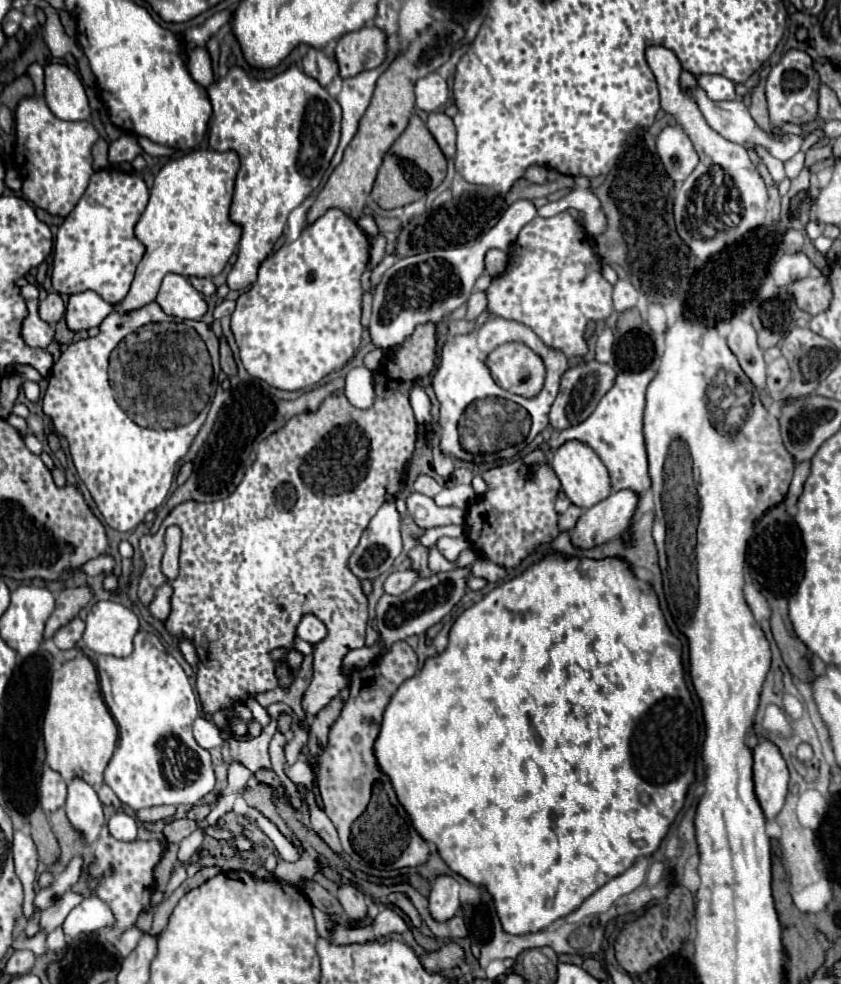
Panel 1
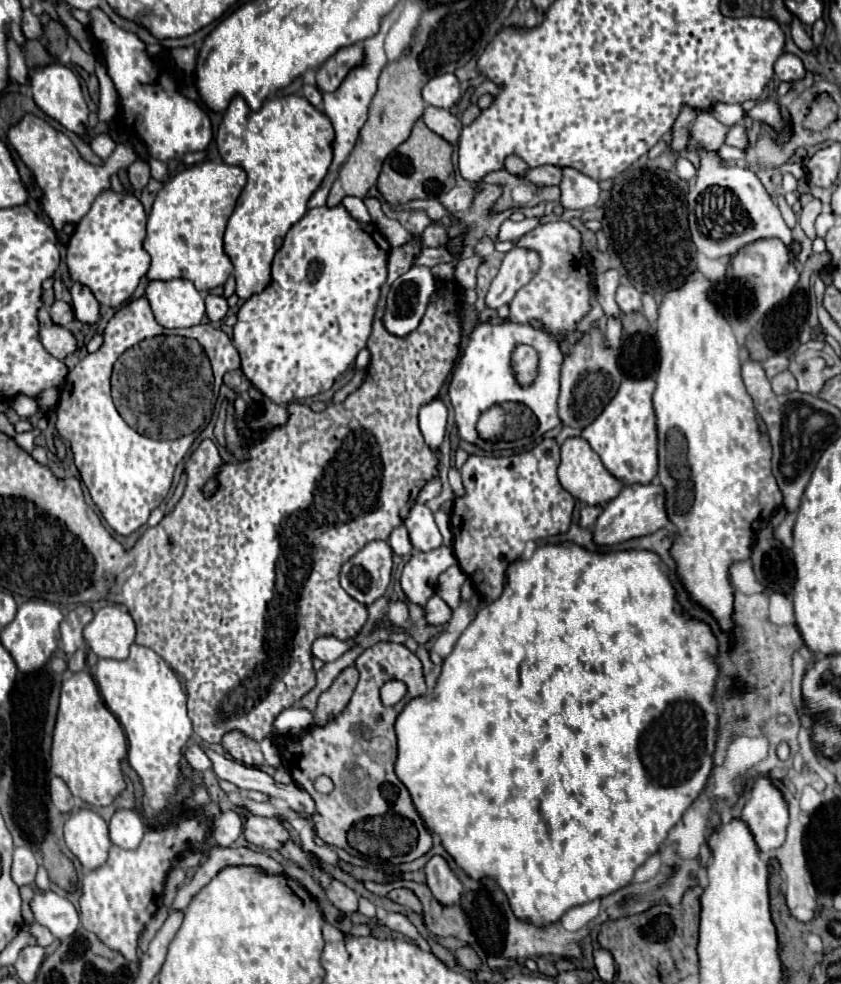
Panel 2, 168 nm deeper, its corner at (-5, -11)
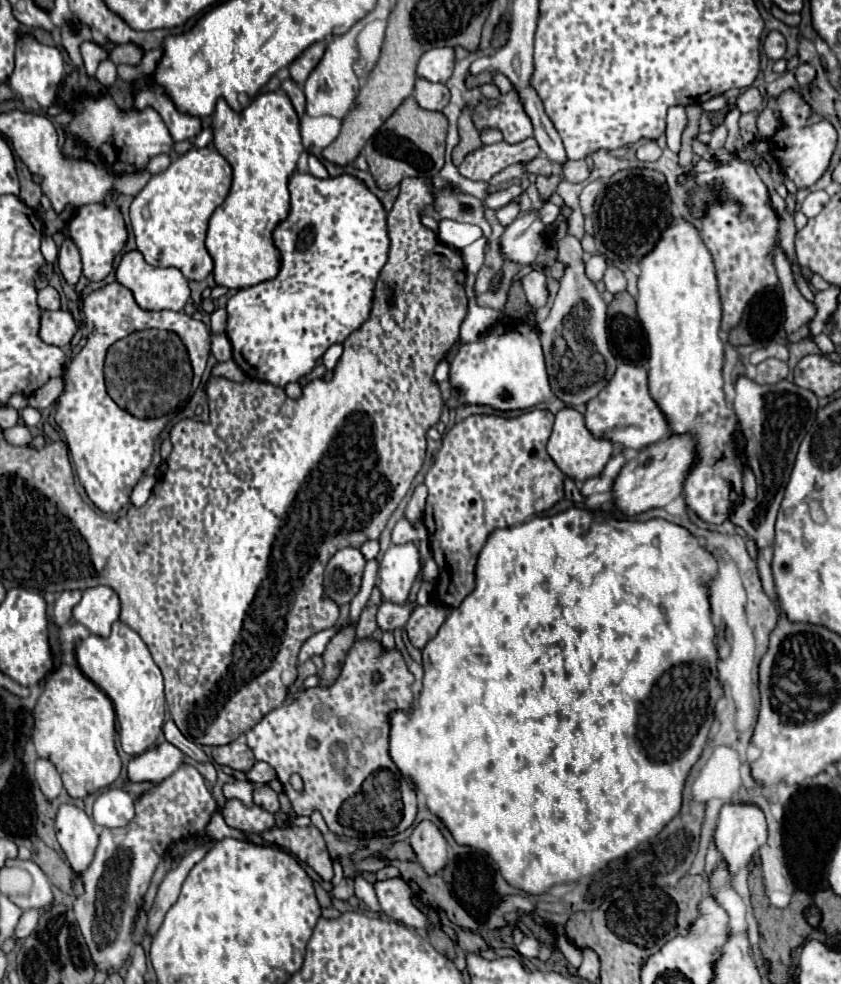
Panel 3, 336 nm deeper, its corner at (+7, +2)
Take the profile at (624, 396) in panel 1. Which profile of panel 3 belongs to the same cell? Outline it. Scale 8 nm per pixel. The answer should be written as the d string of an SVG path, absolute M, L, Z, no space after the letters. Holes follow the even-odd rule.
M619 364L613 380L587 402L585 410L587 428L597 438L609 438L625 448L645 448L665 436L669 436L669 422L659 410L657 402L651 398L647 388L647 370L643 366Z

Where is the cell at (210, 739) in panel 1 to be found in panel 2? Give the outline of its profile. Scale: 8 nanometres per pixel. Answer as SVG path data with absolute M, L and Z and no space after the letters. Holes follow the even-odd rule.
M189 743L187 751L185 751L185 759L187 759L187 763L189 763L193 769L197 769L197 771L207 771L207 769L211 769L211 759L207 759L207 753L205 753L203 747L197 745L197 743Z

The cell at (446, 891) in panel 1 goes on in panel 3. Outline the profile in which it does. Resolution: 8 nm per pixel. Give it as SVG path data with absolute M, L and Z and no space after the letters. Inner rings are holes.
M423 820L415 826L413 834L409 836L409 844L417 854L419 864L429 872L429 874L437 874L439 870L443 870L445 862L447 862L447 842L441 834L441 830L437 828L437 824Z

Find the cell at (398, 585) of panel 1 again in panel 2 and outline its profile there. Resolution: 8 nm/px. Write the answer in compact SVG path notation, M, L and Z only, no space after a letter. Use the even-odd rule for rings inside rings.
M393 601L389 605L389 611L387 611L387 617L397 625L397 627L403 627L409 619L409 607L405 601Z

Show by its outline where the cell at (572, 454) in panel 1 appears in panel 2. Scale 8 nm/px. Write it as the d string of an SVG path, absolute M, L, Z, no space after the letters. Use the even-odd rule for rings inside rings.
M571 437L561 445L561 465L559 465L557 475L559 475L559 481L565 491L569 491L575 499L579 499L591 507L607 505L623 489L623 485L603 467L599 455L581 437Z

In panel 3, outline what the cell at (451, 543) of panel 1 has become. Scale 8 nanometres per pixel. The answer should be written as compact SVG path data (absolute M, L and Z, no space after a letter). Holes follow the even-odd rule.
M413 542L391 546L379 566L379 590L385 602L405 604L419 574L419 550Z

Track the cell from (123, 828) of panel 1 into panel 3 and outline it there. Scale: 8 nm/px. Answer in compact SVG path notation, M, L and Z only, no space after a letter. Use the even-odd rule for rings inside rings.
M109 788L103 790L93 804L93 822L101 828L119 828L129 824L129 820L135 816L133 812L133 798L119 790Z

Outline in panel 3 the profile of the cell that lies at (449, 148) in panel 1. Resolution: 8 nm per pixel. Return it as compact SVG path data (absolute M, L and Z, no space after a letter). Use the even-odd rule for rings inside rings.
M417 78L415 82L415 98L417 104L425 110L443 110L449 102L449 88L441 82L427 82L425 78Z

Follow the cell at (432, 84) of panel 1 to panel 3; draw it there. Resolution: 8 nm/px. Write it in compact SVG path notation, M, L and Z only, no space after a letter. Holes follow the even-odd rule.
M451 46L429 50L421 56L417 64L417 76L427 78L431 82L447 82L453 74L455 50Z

